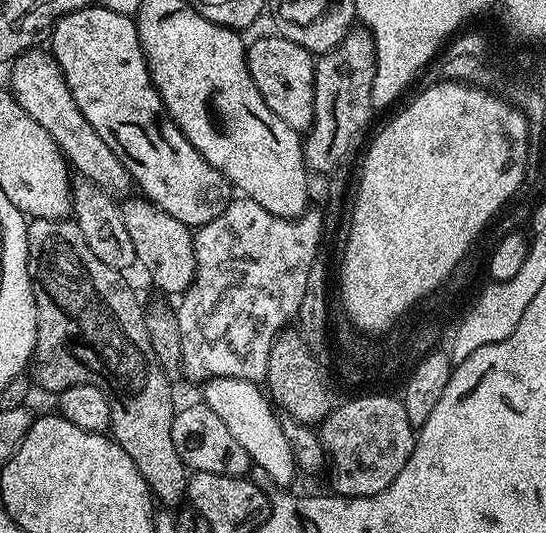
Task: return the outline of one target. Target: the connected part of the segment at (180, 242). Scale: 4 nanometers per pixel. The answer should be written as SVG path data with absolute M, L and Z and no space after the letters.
M145 200L126 201L120 205L124 228L132 238L132 247L136 247L137 264L146 268L150 281L162 293L181 295L194 281L196 255L194 254L194 233L191 226L180 223L168 211Z

